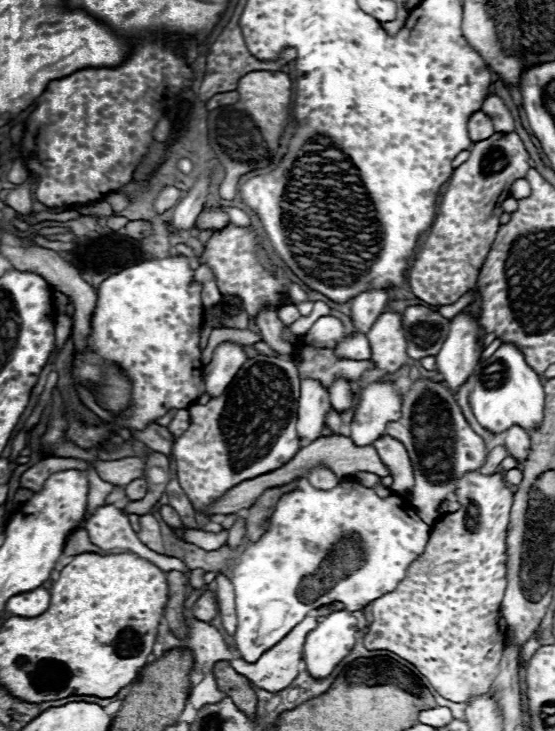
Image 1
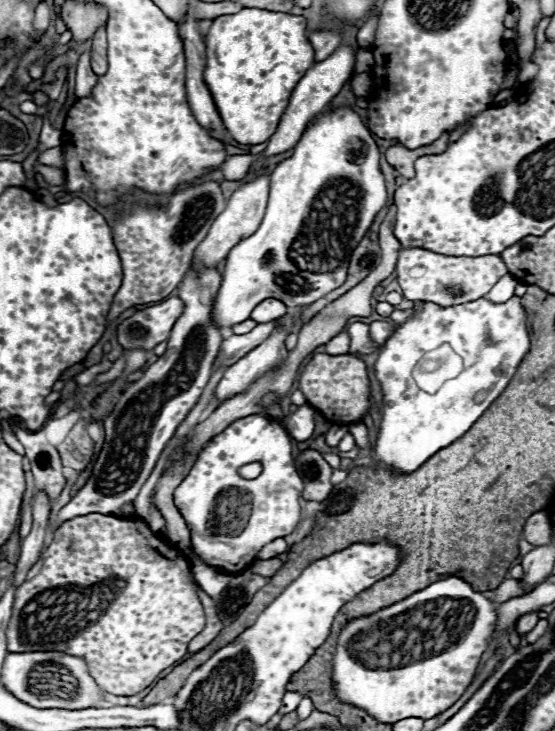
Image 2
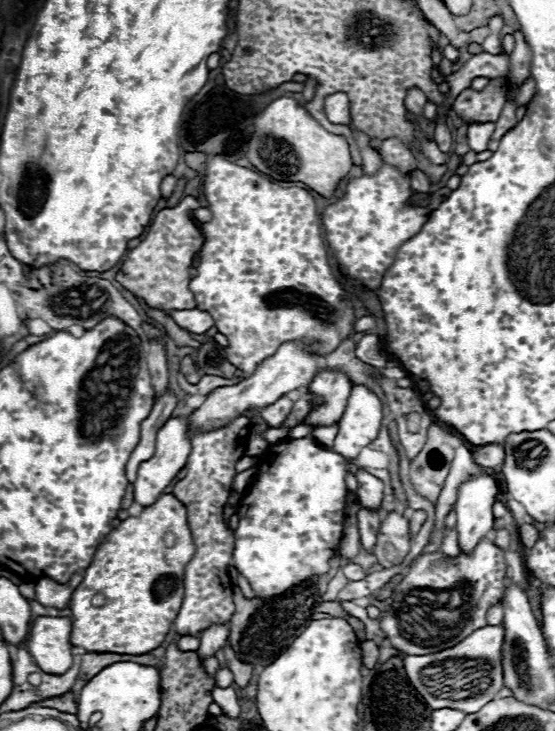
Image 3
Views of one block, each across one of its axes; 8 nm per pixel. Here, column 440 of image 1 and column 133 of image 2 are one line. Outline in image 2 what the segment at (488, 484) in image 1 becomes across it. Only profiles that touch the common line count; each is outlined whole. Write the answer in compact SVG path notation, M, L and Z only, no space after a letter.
M86 514L86 516L76 516L68 522L64 522L54 532L52 544L46 548L42 558L30 568L26 582L16 588L16 598L14 598L12 618L10 618L10 624L6 630L6 638L8 638L8 652L12 652L12 650L60 650L60 652L66 652L72 656L80 656L86 660L92 678L106 692L116 694L116 696L134 696L134 694L142 692L144 688L148 688L162 670L178 664L186 656L190 640L196 634L200 634L204 624L206 622L204 622L204 612L202 612L202 604L198 598L198 584L196 584L194 572L192 572L192 564L178 548L174 548L168 542L166 536L154 532L138 516L122 518L122 516L110 516L110 514Z

